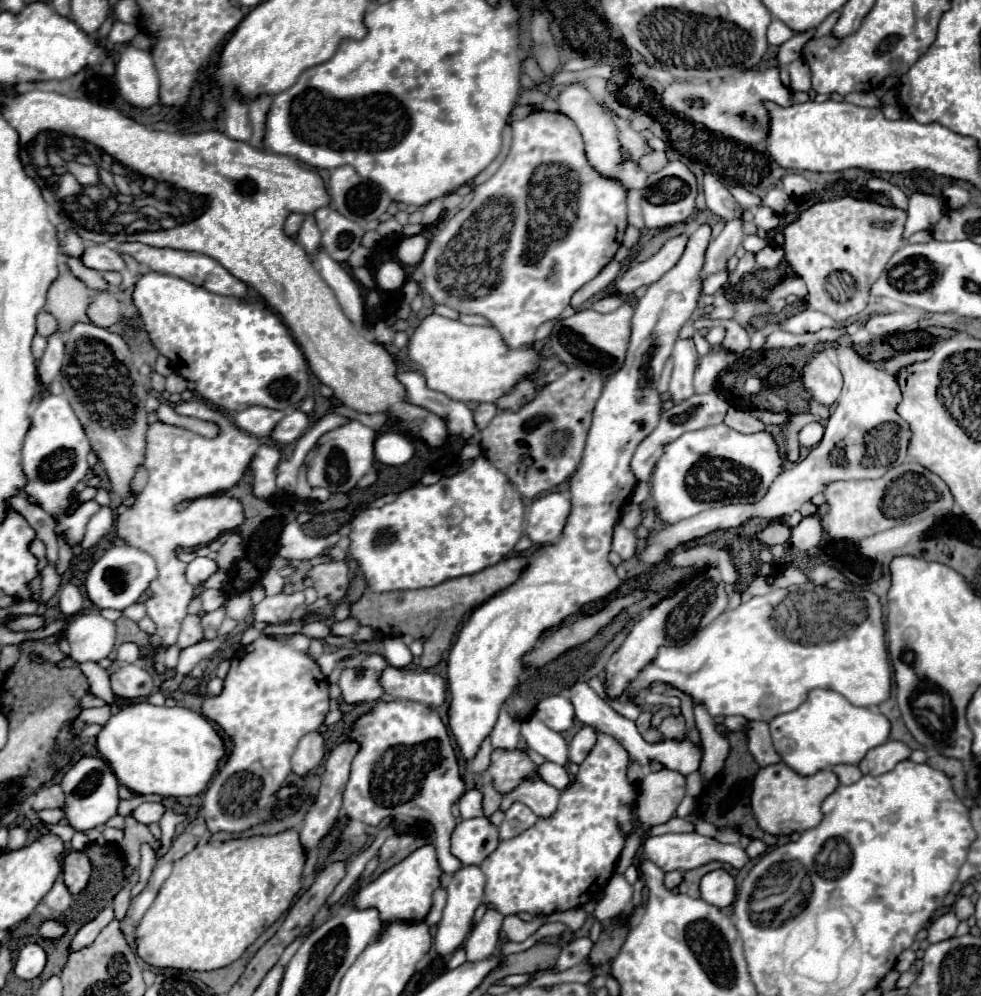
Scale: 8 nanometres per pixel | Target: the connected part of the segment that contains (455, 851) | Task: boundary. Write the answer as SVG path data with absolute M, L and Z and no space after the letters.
M486 817L466 819L456 825L450 837L450 851L462 865L480 865L498 847L498 827Z

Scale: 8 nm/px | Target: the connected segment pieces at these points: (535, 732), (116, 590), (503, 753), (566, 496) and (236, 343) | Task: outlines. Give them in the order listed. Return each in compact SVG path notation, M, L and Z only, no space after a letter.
M536 717L522 721L522 737L530 749L544 755L548 761L554 761L554 763L564 765L564 767L568 765L568 743L566 743L566 739L560 733L548 729Z
M120 545L120 547L112 547L104 551L104 555L90 567L84 585L86 585L88 597L100 609L110 607L110 609L124 611L128 605L140 599L140 595L148 589L154 577L156 577L156 563L148 553L128 547L128 545Z
M494 749L490 759L486 775L502 795L512 793L524 779L540 777L536 763L524 749Z
M556 491L532 501L526 515L526 535L536 545L554 543L566 525L570 513L570 493Z
M150 271L136 281L134 305L140 309L146 331L150 333L156 349L170 361L172 369L178 375L194 381L196 391L212 405L228 413L246 409L246 405L262 405L284 411L288 407L296 407L304 399L310 383L306 359L290 337L284 323L262 303L214 295L184 279Z

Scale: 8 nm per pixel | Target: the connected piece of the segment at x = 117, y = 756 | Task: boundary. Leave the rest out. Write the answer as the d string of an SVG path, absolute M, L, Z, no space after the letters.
M134 701L124 705L116 715L110 717L110 721L102 727L102 731L96 737L96 747L100 755L110 763L112 771L116 773L118 781L126 785L130 791L138 795L162 795L162 797L192 797L200 795L212 775L218 769L218 763L222 761L226 749L224 739L218 735L214 725L202 717L200 713L194 713L186 707L156 707L148 701Z

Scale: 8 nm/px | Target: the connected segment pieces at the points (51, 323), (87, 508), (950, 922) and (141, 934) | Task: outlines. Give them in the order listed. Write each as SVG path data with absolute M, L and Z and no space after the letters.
M42 311L42 313L38 315L38 335L50 337L50 335L56 333L56 331L58 331L58 321L56 321L50 313Z
M46 395L40 399L40 403L32 411L32 425L24 437L22 447L22 469L26 475L24 493L36 499L36 505L42 507L46 513L50 513L56 521L56 535L64 537L68 545L78 545L86 533L88 519L100 511L100 505L92 499L74 509L74 513L68 513L72 507L72 495L76 481L82 479L88 471L86 455L90 451L90 443L86 439L86 433L70 407L68 399L64 395Z
M950 911L950 913L946 913L946 915L942 915L942 917L938 917L936 921L932 921L932 925L928 927L928 941L930 943L938 943L938 941L946 941L946 939L950 939L954 933L956 933L956 929L958 929L958 917Z
M296 831L248 839L232 839L220 845L200 843L182 859L174 861L170 877L162 883L156 901L136 927L136 955L152 967L172 967L180 971L214 971L240 959L240 955L260 937L284 911L288 911L300 889L306 851Z

